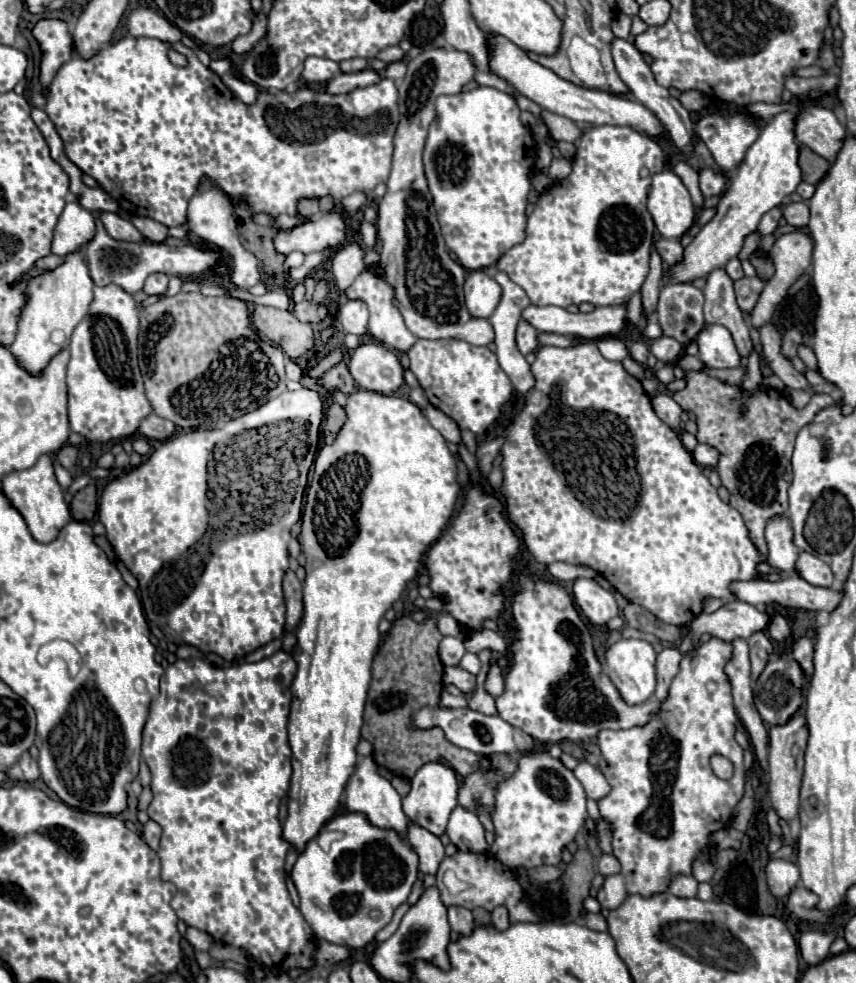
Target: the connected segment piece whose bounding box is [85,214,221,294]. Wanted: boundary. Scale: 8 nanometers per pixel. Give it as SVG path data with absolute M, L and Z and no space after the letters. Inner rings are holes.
M95 214L95 226L97 226L95 236L85 246L85 254L87 254L87 262L89 262L89 274L91 274L91 278L97 286L117 284L125 292L135 294L137 290L143 288L143 282L149 274L163 272L167 276L189 278L189 276L199 276L203 272L211 270L221 260L219 250L199 248L199 246L193 246L193 244L167 246L165 242L157 244L157 242L149 242L149 240L143 240L143 244L131 244L131 242L125 242L125 240L111 240L111 236L107 236L107 232L105 232L97 214Z

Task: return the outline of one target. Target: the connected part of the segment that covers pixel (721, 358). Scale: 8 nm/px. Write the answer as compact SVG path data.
M707 324L695 338L699 346L699 358L709 368L737 368L739 366L739 354L735 348L735 342L731 338L731 332L719 324Z

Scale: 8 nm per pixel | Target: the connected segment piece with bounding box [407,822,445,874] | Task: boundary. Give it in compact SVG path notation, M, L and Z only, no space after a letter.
M411 822L409 832L407 832L407 842L411 844L411 848L415 848L415 852L419 856L419 870L423 874L435 874L441 860L445 858L445 848L443 848L441 840L435 834L431 834L425 828L419 828Z

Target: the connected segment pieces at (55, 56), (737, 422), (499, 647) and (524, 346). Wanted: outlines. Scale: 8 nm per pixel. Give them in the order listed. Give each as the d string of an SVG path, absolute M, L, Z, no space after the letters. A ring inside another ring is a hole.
M41 18L33 26L31 34L39 42L39 48L41 48L39 82L43 86L43 94L47 96L47 88L49 88L51 80L55 78L57 70L75 52L73 36L71 36L65 20L53 20L53 18Z
M687 370L685 380L687 386L675 392L673 400L681 404L685 412L693 412L697 416L697 442L711 444L719 450L721 458L717 472L723 486L731 492L729 504L741 512L751 542L759 554L765 556L765 524L771 516L787 512L787 488L793 478L791 454L795 436L815 418L821 408L833 404L833 398L827 394L815 394L803 410L797 410L781 392L773 388L763 386L747 392L739 386L729 386L717 378L707 376L705 372L695 370ZM741 406L747 406L745 414L741 412Z
M482 628L472 632L463 641L468 652L478 654L483 649L498 651L502 654L508 653L508 641L496 632Z
M519 320L519 326L517 326L517 346L519 346L521 354L529 354L529 352L539 348L537 336L539 336L539 332L531 324L527 324L525 320Z

